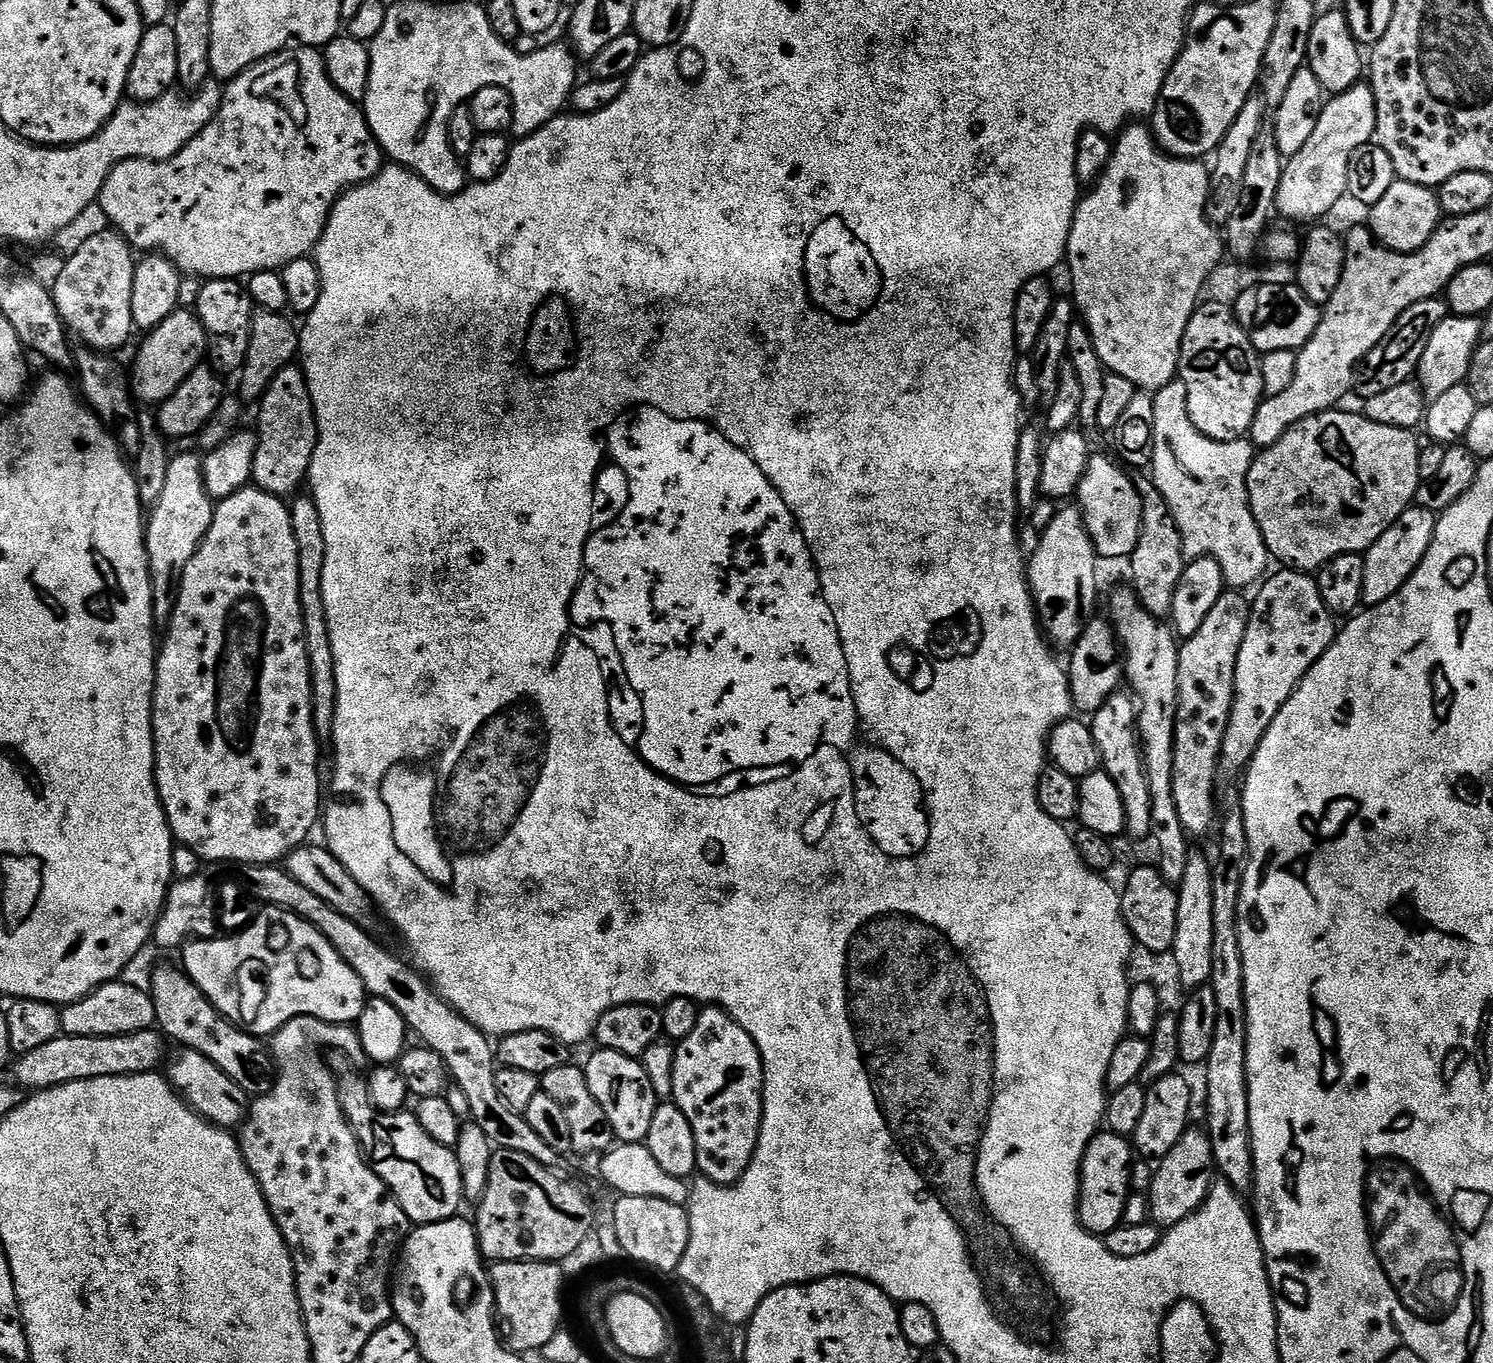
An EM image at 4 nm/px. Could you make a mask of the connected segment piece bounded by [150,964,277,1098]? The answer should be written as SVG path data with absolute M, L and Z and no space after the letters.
M158 965L152 972L150 995L156 1024L169 1041L177 1040L180 1046L193 1048L198 1054L210 1058L210 1062L214 1062L214 1066L218 1066L218 1070L229 1076L249 1097L264 1096L274 1086L277 1070L269 1045L261 1037L252 1036L221 1016L183 967Z

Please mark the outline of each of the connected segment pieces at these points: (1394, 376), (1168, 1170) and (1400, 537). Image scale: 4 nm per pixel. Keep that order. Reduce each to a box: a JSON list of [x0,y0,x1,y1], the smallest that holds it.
[[1354,299,1450,398],[1146,1127,1214,1230],[1364,506,1437,605]]

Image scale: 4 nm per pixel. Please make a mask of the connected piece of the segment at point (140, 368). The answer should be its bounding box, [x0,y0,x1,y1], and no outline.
[130,307,208,406]

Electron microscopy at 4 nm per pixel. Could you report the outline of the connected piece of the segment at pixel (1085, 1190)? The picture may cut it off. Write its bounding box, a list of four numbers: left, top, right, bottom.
[1076,1130,1134,1238]

